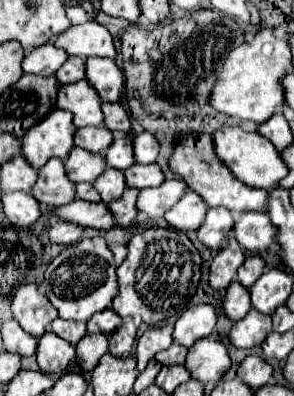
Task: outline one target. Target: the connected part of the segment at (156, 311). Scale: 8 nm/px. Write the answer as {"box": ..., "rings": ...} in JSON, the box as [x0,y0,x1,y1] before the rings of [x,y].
{"box":[113,227,201,327],"rings":[[[159,227],[145,231],[153,231],[153,239],[149,233],[133,235],[129,255],[117,269],[119,295],[113,299],[113,309],[121,317],[141,317],[143,323],[155,327],[179,317],[189,307],[201,275],[201,257],[183,231]]]}

